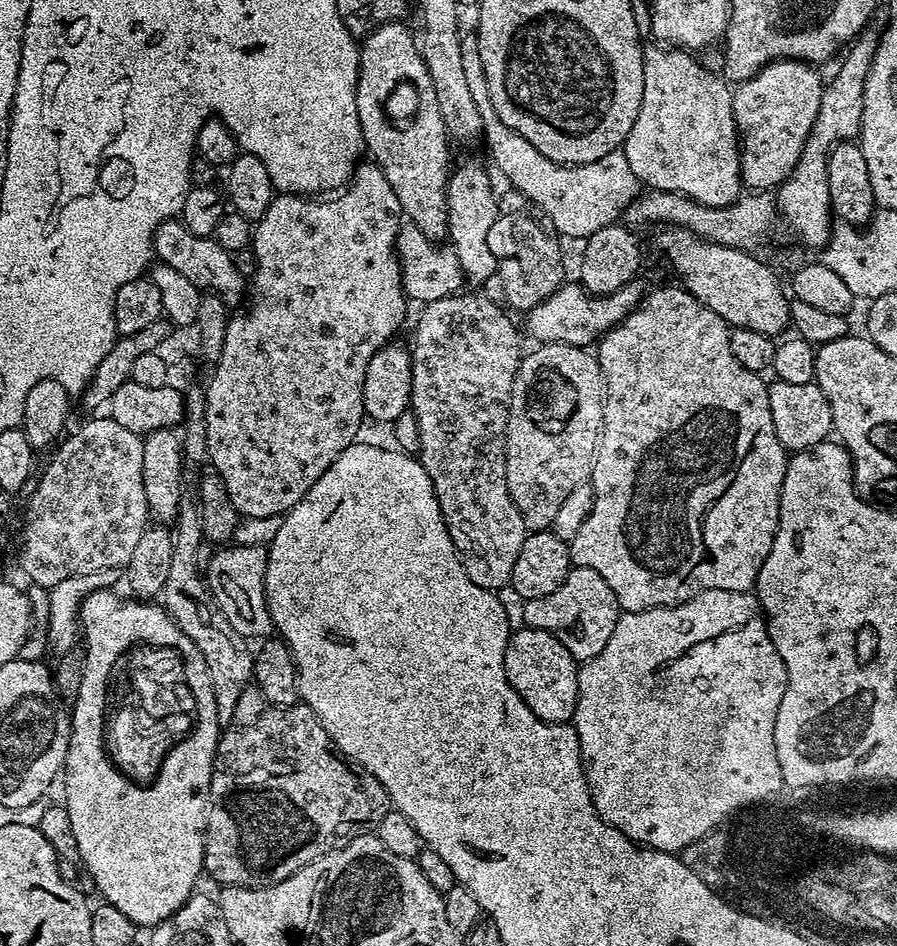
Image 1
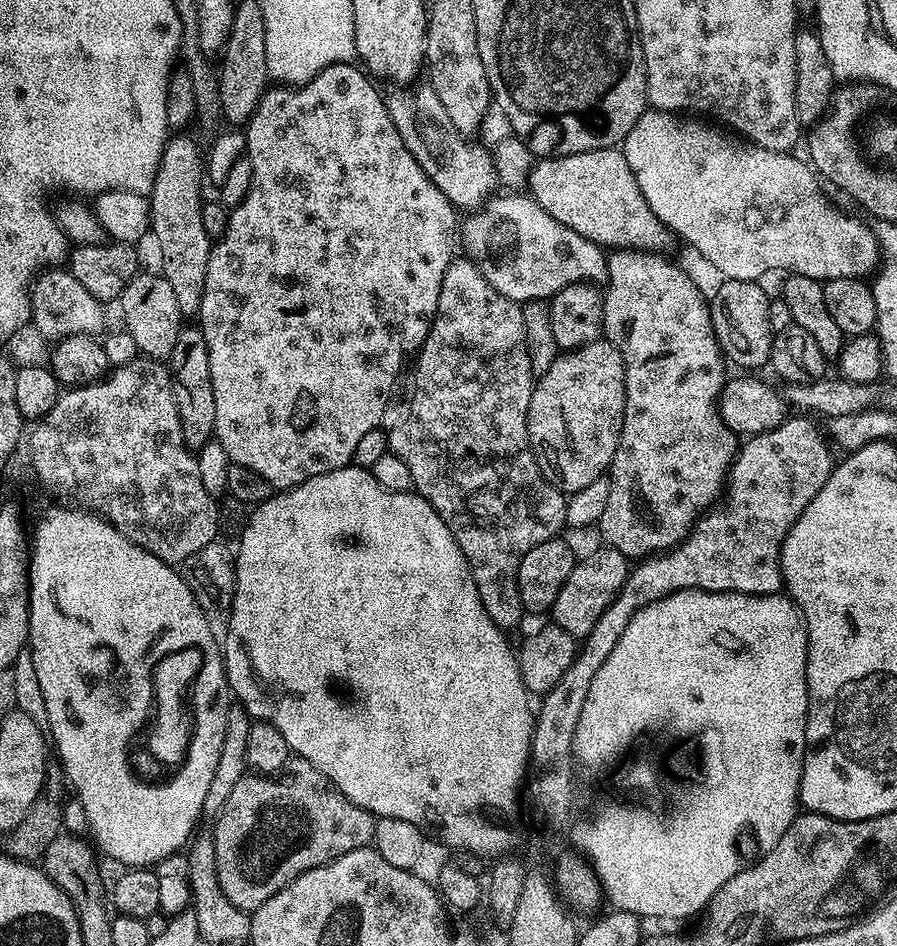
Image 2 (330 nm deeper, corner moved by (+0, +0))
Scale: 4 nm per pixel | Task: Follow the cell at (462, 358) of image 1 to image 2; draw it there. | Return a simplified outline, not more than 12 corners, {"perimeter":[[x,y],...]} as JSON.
{"perimeter":[[453,258],[388,447],[490,618],[565,493],[528,437],[522,307]]}

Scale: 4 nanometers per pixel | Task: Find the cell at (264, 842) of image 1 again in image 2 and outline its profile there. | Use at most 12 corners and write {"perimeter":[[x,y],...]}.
{"perimeter":[[310,762],[245,774],[210,832],[249,914],[369,847],[377,817]]}

